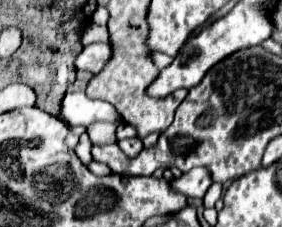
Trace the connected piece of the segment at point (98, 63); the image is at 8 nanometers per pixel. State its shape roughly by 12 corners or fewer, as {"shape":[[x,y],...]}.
{"shape":[[92,43],[76,57],[78,71],[98,73],[111,57],[111,48]]}

